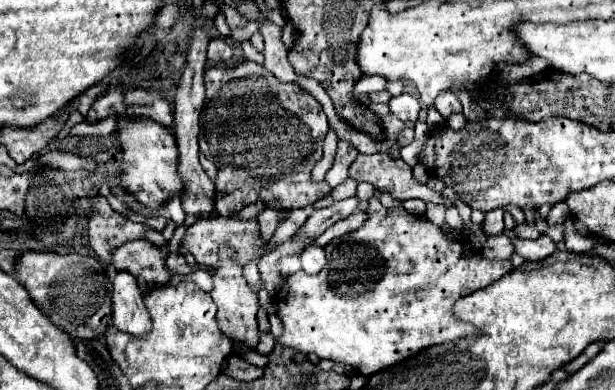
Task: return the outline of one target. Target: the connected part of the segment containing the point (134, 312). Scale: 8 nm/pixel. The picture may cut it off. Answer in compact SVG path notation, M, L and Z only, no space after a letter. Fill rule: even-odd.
M118 272L112 282L112 324L120 332L128 332L136 338L146 336L152 330L152 320L144 306L136 276L132 276L130 272Z

